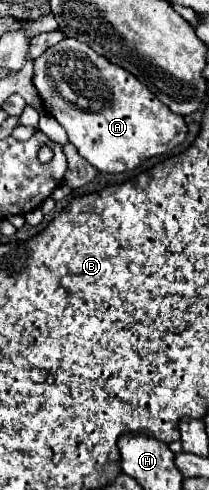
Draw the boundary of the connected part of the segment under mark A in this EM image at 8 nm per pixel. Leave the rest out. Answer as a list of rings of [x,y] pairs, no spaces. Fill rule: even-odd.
[[[65,37],[35,59],[33,83],[43,97],[45,109],[67,129],[69,141],[77,147],[79,155],[101,173],[133,171],[143,161],[179,147],[187,137],[187,125],[181,115],[175,115],[169,107],[165,107],[151,91],[147,91],[141,81],[135,79],[135,75],[123,71],[119,65],[109,63],[105,57],[77,39]]]

